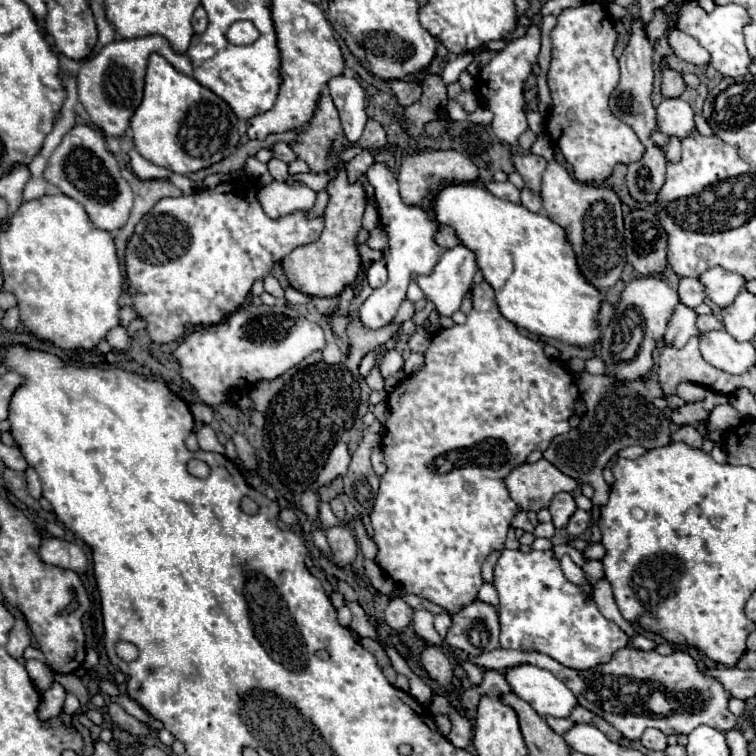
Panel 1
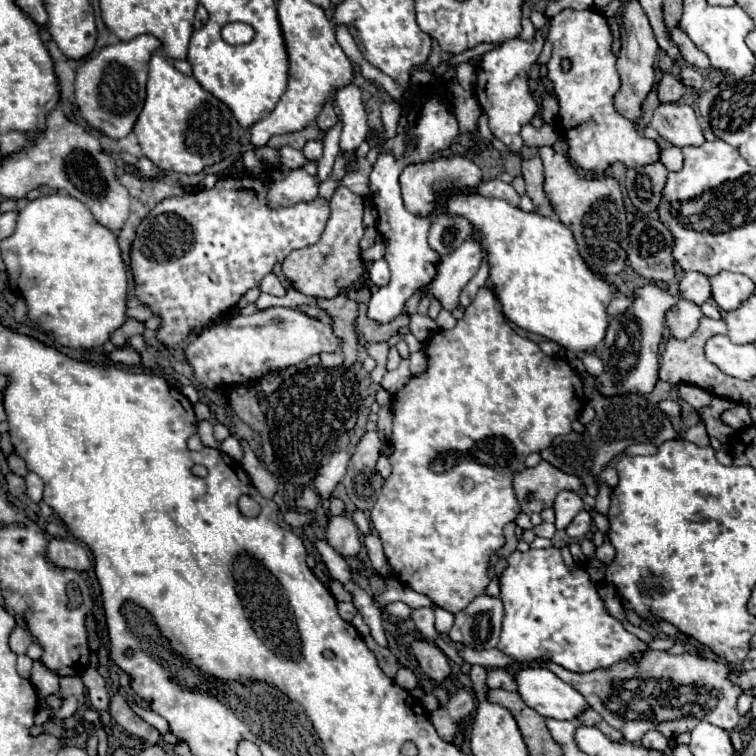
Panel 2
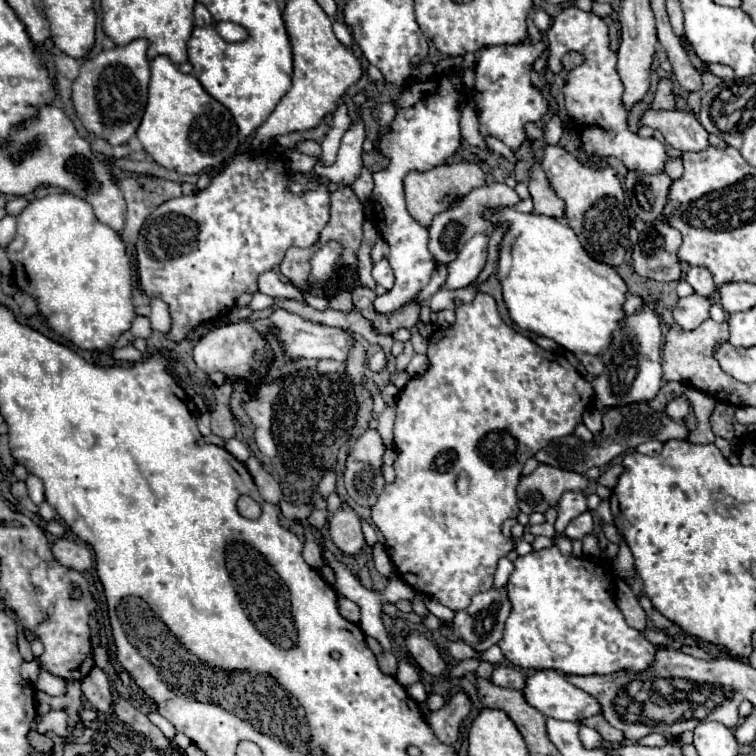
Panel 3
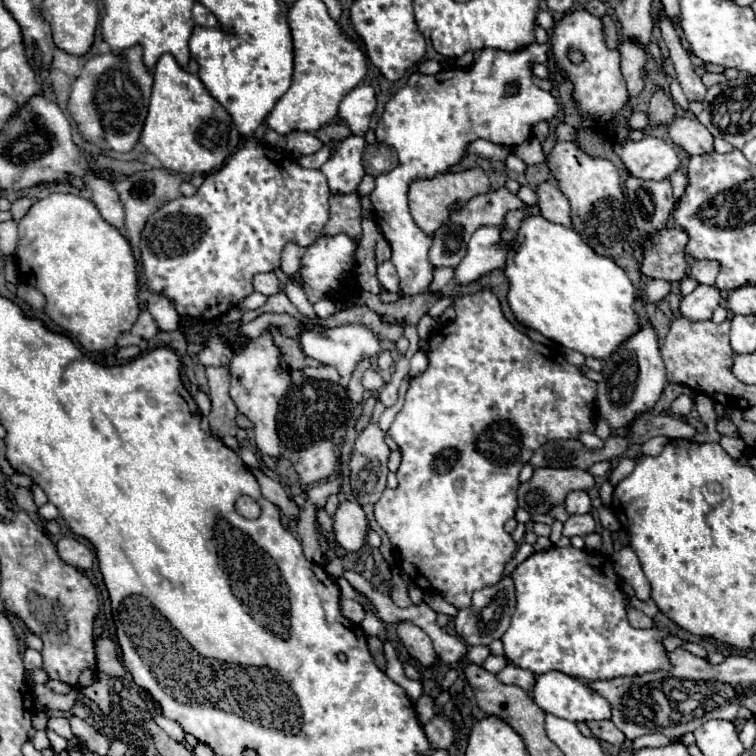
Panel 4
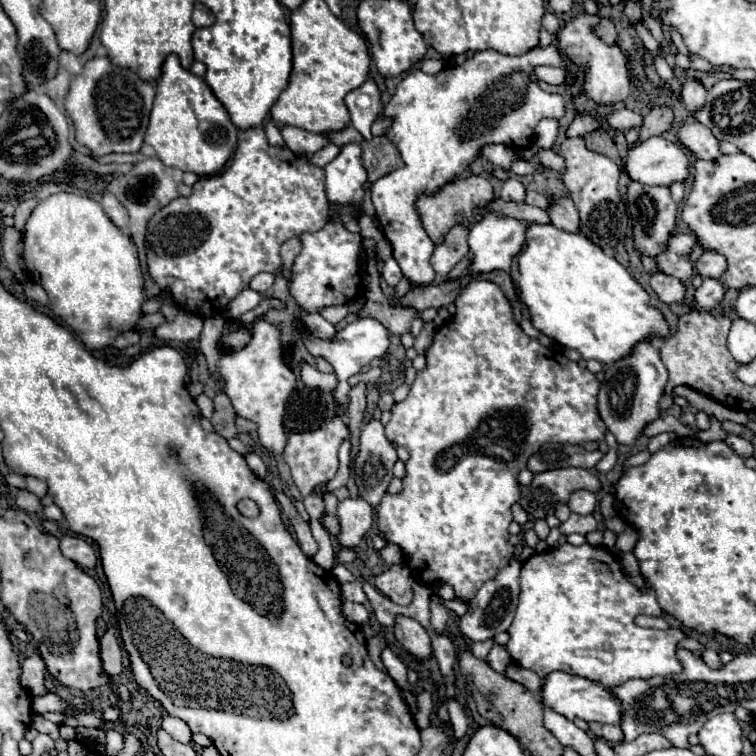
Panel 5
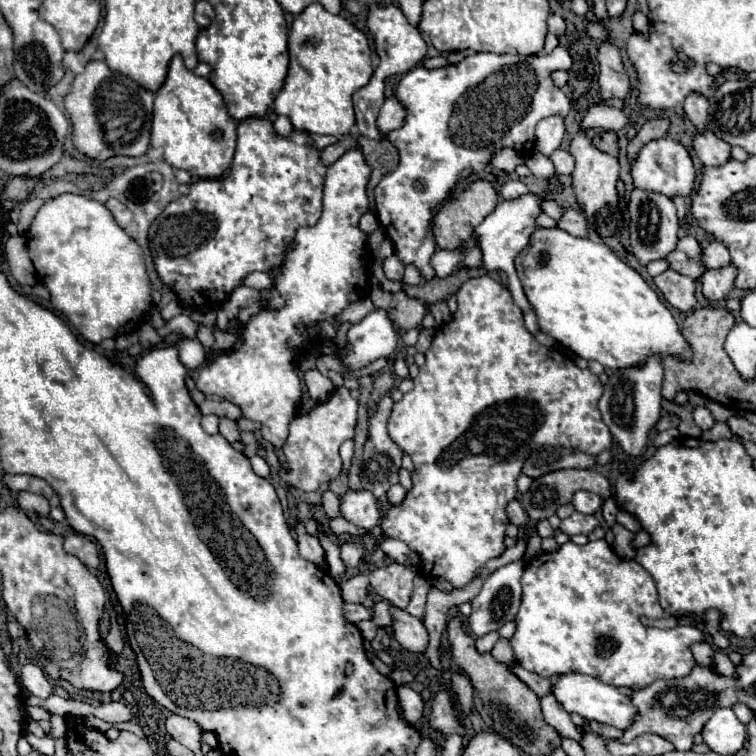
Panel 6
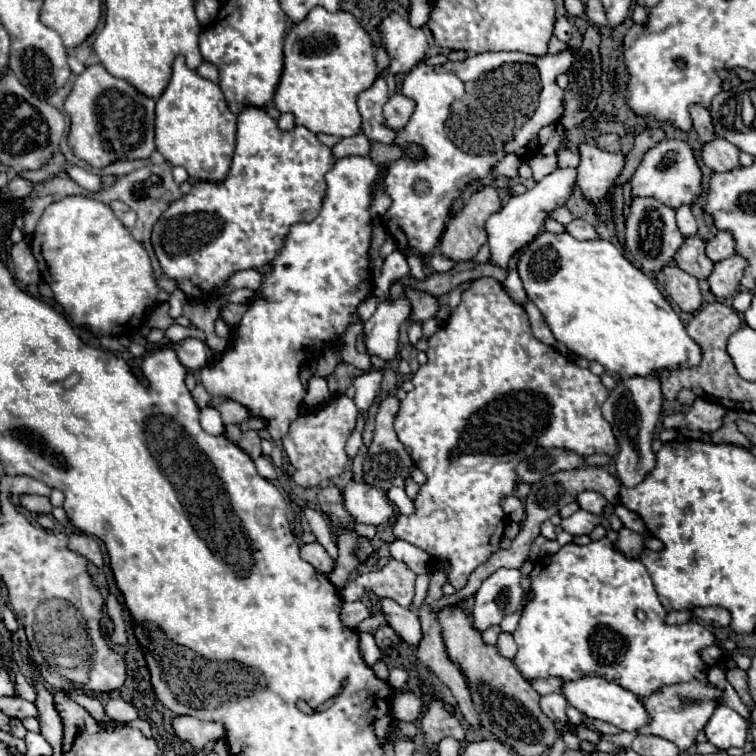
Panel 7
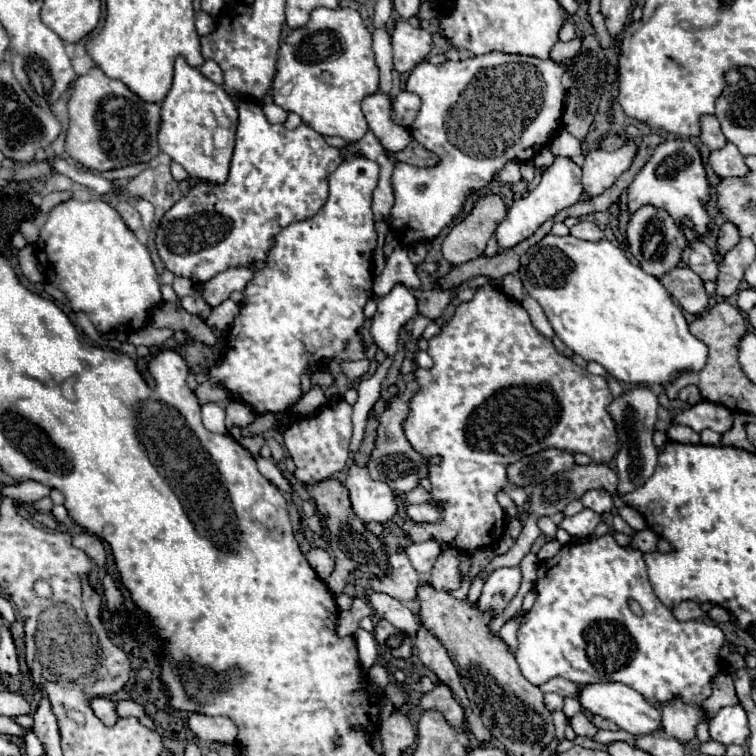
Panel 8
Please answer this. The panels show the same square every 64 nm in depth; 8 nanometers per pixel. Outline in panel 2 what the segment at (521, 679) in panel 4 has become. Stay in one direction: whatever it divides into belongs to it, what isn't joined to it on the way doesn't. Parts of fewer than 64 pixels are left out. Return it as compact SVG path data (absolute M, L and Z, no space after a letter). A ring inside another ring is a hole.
M488 670L488 678L486 678L486 686L488 690L494 688L502 688L502 690L516 690L516 682L514 676L508 670Z

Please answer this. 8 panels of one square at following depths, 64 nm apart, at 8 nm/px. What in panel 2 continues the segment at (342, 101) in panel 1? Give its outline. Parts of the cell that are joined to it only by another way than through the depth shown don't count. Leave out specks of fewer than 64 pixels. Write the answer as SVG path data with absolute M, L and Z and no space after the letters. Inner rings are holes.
M350 82L342 88L336 88L334 102L340 108L340 120L342 120L340 148L352 152L366 140L366 134L368 134L362 92L354 82Z

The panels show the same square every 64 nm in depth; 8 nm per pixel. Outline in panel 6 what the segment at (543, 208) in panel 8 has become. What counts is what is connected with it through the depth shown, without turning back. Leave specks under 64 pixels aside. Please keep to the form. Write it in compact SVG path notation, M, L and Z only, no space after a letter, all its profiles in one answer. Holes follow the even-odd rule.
M526 194L526 196L516 198L516 200L500 202L500 204L492 210L492 214L488 214L488 216L484 218L484 222L474 228L474 236L472 236L474 246L482 250L482 268L486 268L486 270L504 270L504 272L508 274L514 304L522 310L522 314L524 314L524 326L526 326L526 330L528 330L530 334L536 334L536 332L538 332L536 314L534 314L532 306L530 306L530 302L526 300L524 290L522 290L522 284L520 284L520 280L518 280L518 276L516 276L514 258L520 254L520 250L526 248L528 238L530 238L532 232L536 230L534 218L542 212L542 210L540 210L540 200L542 200L540 194Z

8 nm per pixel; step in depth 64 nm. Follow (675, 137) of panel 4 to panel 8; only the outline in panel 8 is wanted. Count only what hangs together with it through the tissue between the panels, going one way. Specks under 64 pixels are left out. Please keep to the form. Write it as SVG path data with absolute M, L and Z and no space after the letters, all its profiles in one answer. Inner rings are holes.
M728 142L720 150L712 150L708 156L708 166L720 176L744 176L748 172L748 166L744 164L744 156L738 152L738 148Z

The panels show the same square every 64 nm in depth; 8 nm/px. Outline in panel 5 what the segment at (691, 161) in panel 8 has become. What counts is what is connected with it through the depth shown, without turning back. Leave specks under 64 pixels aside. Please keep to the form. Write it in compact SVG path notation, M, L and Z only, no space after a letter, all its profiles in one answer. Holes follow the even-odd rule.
M652 136L628 148L626 170L636 182L670 186L672 182L686 180L688 158L678 144L664 140L662 136Z

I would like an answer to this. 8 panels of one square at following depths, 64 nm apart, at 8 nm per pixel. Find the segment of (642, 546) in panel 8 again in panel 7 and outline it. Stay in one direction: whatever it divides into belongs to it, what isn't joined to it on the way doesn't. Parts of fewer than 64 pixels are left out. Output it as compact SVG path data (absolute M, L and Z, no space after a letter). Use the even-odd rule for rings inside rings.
M620 528L618 530L618 540L616 540L616 550L620 550L624 556L628 558L636 558L642 552L642 540L648 536L648 532L644 534L636 534L628 528Z

